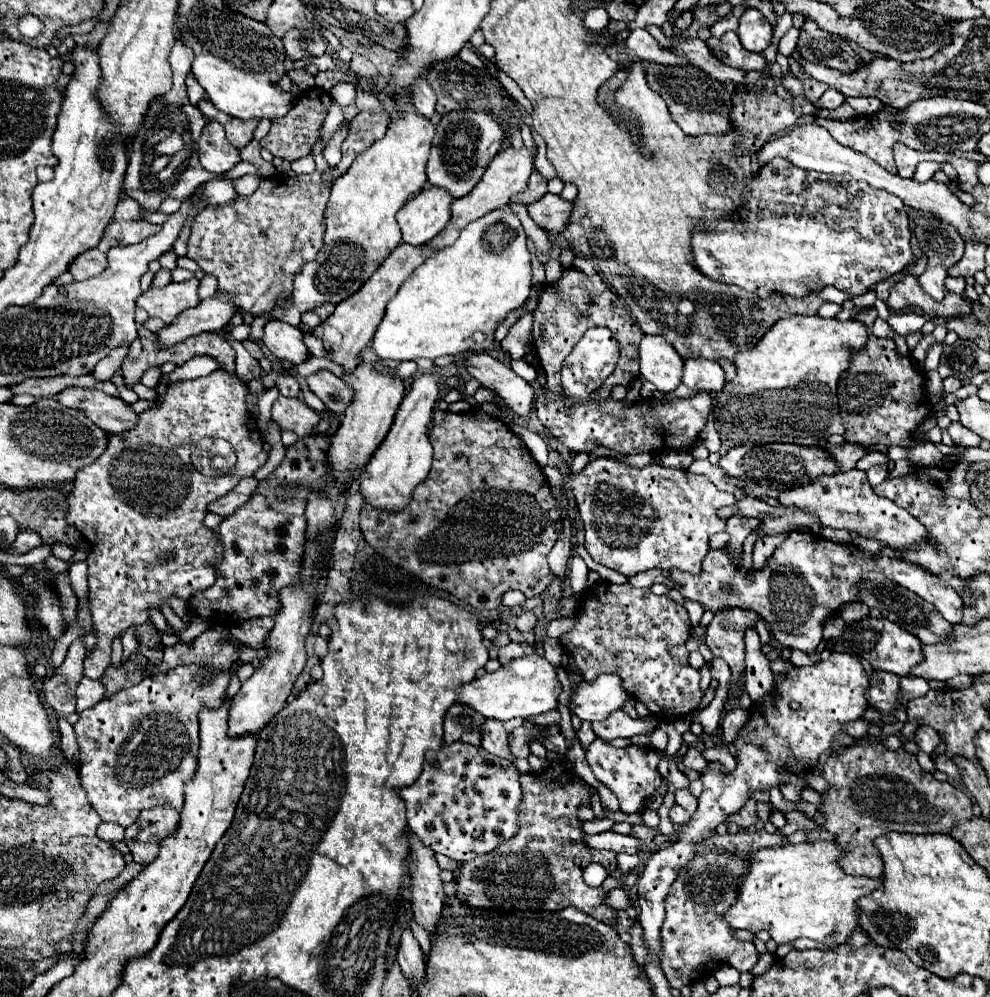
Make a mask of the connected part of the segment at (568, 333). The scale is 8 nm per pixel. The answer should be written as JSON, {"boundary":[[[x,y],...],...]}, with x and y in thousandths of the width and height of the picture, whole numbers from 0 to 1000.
{"boundary":[[[582,270],[574,272],[568,276],[568,280],[560,286],[554,286],[545,298],[543,310],[539,312],[539,350],[545,362],[545,368],[549,370],[554,384],[552,388],[562,394],[566,392],[566,368],[568,362],[574,358],[574,354],[580,350],[580,346],[586,342],[586,338],[596,330],[596,328],[612,328],[622,336],[622,342],[626,346],[626,362],[620,370],[620,374],[612,380],[612,384],[608,386],[608,390],[600,396],[602,400],[614,398],[616,390],[620,386],[636,386],[640,380],[644,380],[646,376],[646,368],[644,368],[644,346],[648,340],[648,332],[646,328],[642,328],[640,320],[636,318],[636,314],[632,312],[630,304],[626,302],[626,298],[614,288],[614,284],[610,284],[604,276],[594,278]]]}

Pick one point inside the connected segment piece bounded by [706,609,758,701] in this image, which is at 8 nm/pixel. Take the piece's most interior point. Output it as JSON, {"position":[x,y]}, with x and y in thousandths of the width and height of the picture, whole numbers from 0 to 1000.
{"position":[732,637]}

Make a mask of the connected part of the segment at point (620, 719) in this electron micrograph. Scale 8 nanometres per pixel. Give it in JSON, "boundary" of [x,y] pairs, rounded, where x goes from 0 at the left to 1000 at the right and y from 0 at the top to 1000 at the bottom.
{"boundary":[[[618,713],[618,717],[610,723],[598,725],[598,733],[606,741],[622,741],[622,739],[640,739],[648,735],[659,735],[665,729],[665,723],[657,717],[653,721],[638,721],[630,713]]]}

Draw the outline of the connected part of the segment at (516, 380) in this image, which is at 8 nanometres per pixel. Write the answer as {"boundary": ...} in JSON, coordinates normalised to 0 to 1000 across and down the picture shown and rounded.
{"boundary":[[[475,354],[471,358],[471,372],[481,382],[485,382],[487,388],[497,390],[501,396],[505,396],[511,408],[521,416],[531,418],[535,414],[539,390],[509,364],[503,364],[491,354]]]}

